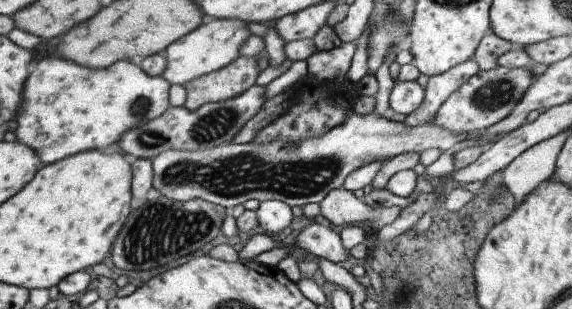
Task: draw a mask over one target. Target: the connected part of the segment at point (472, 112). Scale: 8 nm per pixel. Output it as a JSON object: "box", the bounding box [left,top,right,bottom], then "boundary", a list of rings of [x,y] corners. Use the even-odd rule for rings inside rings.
{"box":[432,66,532,134],"boundary":[[[499,66],[487,71],[478,71],[463,82],[436,110],[432,126],[440,126],[454,134],[476,133],[496,124],[508,116],[514,104],[522,98],[526,88],[532,82],[528,68],[504,68]]]}

